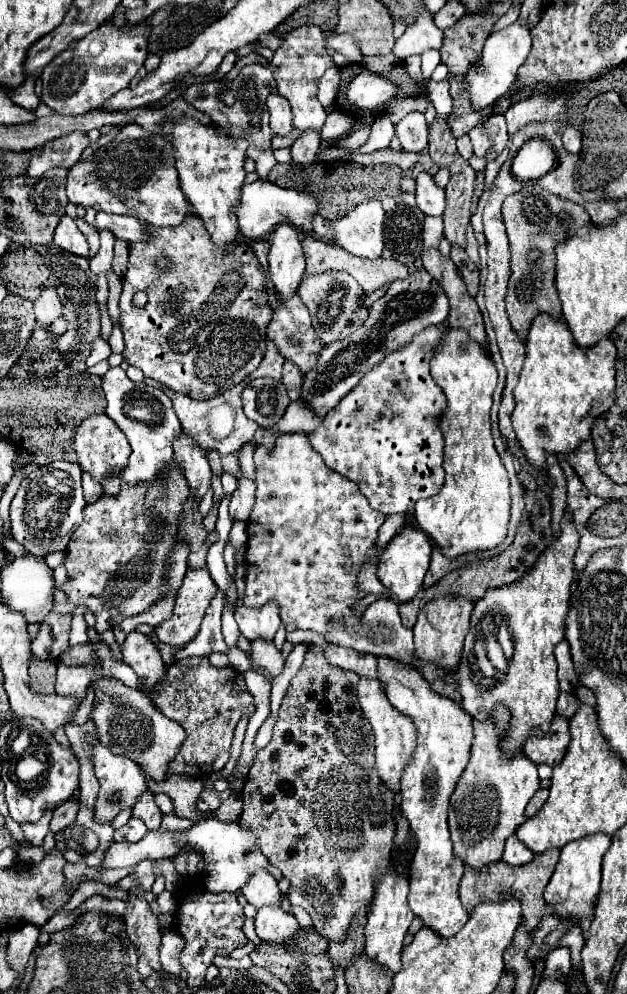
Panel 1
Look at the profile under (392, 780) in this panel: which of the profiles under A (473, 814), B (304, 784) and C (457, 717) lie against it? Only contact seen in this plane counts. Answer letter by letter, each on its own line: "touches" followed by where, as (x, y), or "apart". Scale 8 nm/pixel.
A: apart
B: touches (374, 741)
C: touches (415, 733)

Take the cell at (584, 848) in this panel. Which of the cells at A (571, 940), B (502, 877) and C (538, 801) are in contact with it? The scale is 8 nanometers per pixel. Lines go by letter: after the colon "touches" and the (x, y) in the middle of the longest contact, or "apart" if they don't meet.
A: touches (564, 933)
B: touches (549, 879)
C: apart

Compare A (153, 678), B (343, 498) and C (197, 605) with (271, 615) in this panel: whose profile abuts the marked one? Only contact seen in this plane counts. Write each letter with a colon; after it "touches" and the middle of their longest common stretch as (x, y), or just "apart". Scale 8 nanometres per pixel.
A: apart
B: touches (263, 605)
C: apart

